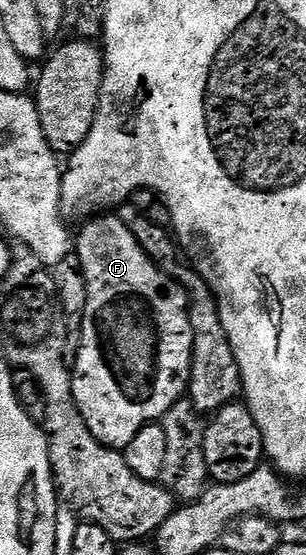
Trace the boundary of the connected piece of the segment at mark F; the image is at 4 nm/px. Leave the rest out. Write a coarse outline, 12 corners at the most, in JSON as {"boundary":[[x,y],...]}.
{"boundary":[[117,216],[76,234],[72,392],[125,451],[190,389],[181,286]]}

